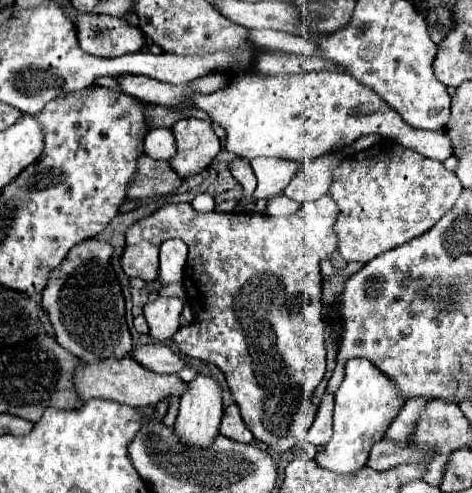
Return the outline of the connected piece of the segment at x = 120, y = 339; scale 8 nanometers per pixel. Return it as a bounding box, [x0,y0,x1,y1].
[42,240,132,362]

